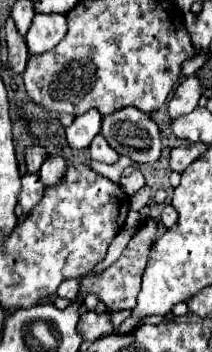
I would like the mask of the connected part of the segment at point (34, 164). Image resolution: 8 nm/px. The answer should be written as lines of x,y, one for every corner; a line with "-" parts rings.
32,144
32,146
28,146
28,148
26,148
26,154
24,154
24,168
26,168
26,172
38,174
42,162
46,160
46,154
48,154
48,150
46,150
42,144

